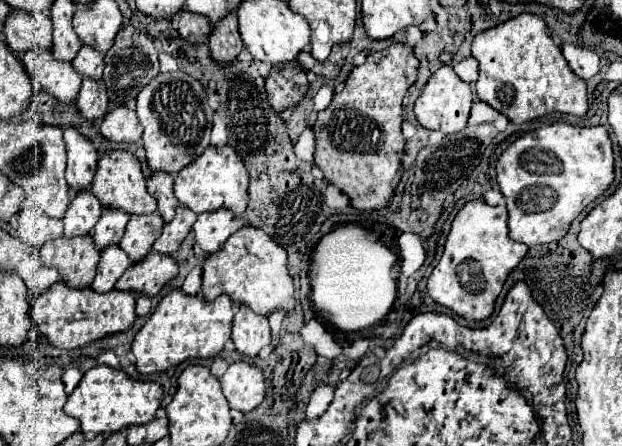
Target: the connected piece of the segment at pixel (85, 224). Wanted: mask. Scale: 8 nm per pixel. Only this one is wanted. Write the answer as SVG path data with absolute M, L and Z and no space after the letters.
M81 189L73 193L73 199L65 211L65 237L77 237L91 233L93 225L101 217L101 201L93 197L91 189Z

